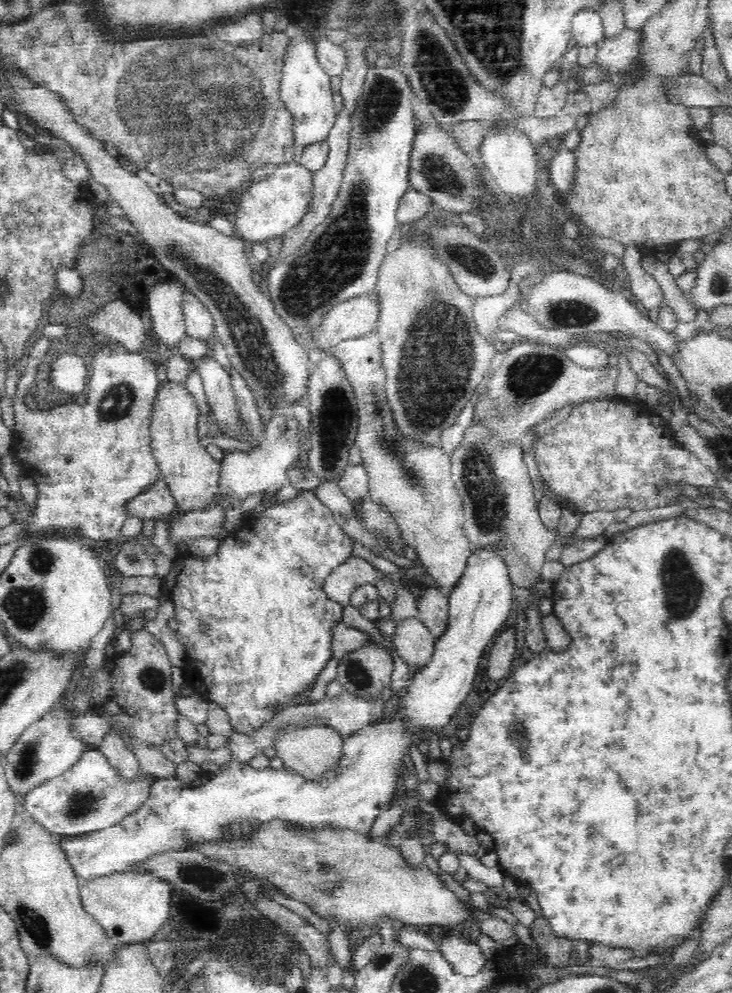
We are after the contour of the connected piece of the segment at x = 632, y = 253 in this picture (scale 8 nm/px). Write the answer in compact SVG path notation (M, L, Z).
M629 244L621 261L628 272L630 287L639 307L647 313L655 313L665 305L659 282L640 264L640 248Z

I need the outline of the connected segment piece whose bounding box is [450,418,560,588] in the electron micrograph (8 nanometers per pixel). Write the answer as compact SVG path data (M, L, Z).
M472 419L472 424L466 428L462 442L454 448L450 456L451 473L455 482L455 489L462 501L463 529L470 539L471 546L476 548L490 548L505 564L514 586L529 588L529 586L542 576L542 565L545 562L545 554L552 544L560 538L557 529L549 529L539 517L539 510L534 500L534 487L528 468L524 462L525 441L501 440L498 433L491 428L490 421L484 419Z

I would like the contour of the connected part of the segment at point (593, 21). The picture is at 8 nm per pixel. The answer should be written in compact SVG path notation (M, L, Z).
M596 8L578 9L571 22L573 43L578 47L600 43L604 38L601 18Z

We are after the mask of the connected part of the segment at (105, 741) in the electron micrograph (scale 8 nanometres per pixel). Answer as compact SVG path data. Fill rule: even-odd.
M112 727L104 734L100 744L94 747L103 752L108 757L110 764L118 768L123 776L129 780L138 776L138 772L144 772L142 767L139 766L139 762L135 759L133 752L128 749L126 740L124 740L124 736L118 729Z

